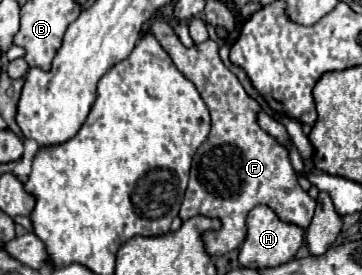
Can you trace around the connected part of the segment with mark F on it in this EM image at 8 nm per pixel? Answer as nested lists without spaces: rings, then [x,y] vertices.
[[[156,16],[146,34],[152,34],[168,52],[176,68],[194,82],[212,116],[212,130],[192,158],[190,182],[180,208],[182,220],[196,214],[220,218],[222,228],[204,234],[206,252],[216,258],[236,250],[244,242],[248,230],[248,212],[258,204],[268,204],[284,222],[308,228],[314,216],[316,200],[298,184],[288,148],[260,128],[258,114],[262,108],[246,94],[238,78],[222,64],[218,44],[214,40],[206,40],[186,48],[164,16]]]

